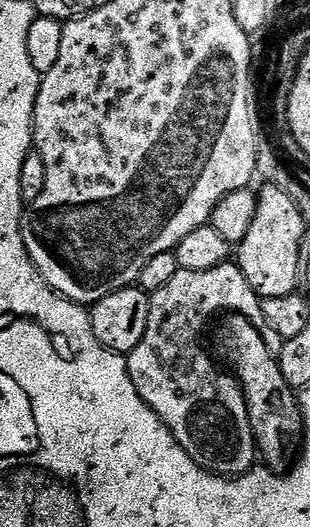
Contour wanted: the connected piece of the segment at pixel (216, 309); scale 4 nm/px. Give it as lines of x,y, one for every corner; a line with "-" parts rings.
236,263
220,264
215,266
215,270
178,268
175,278
171,278
167,286
151,293
147,334
143,334
143,342
139,342
139,346
135,346
135,350
127,356
129,377
131,382
135,382
135,390
143,398
143,402
147,402
151,410
155,410
155,414
169,427
179,446
183,446
183,450
191,454
198,466
215,472
218,476
232,478
250,472
258,463
259,453
251,430
247,402
237,377
219,367
218,361
211,355
207,344
205,349
201,339
205,336
205,327
209,323
212,325
222,314
260,317
261,301
261,297
247,282
243,270

